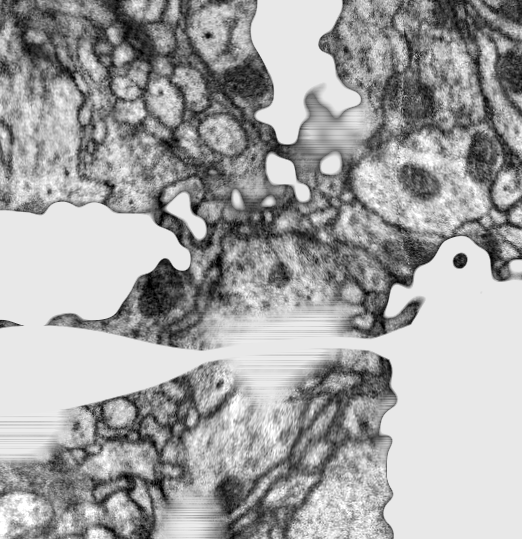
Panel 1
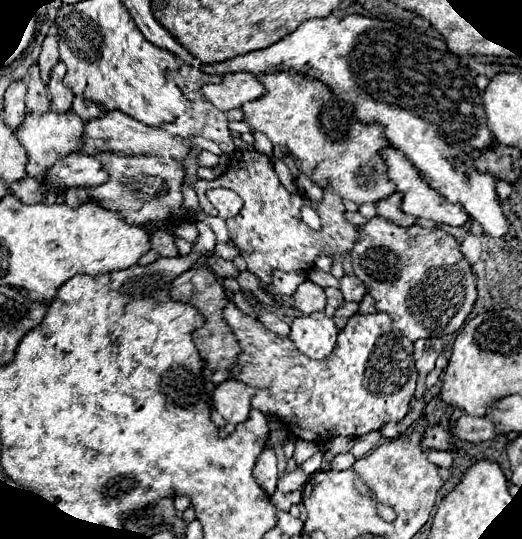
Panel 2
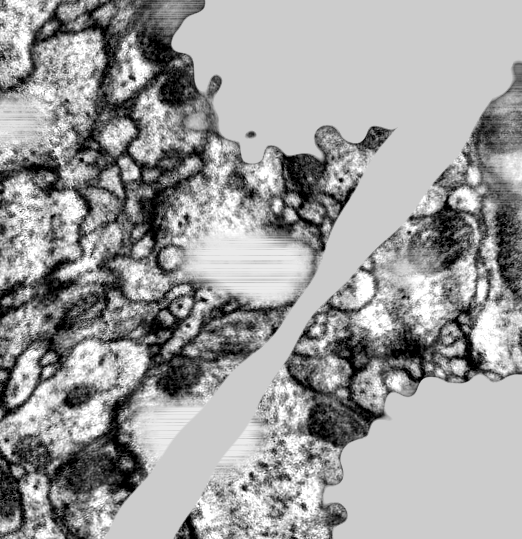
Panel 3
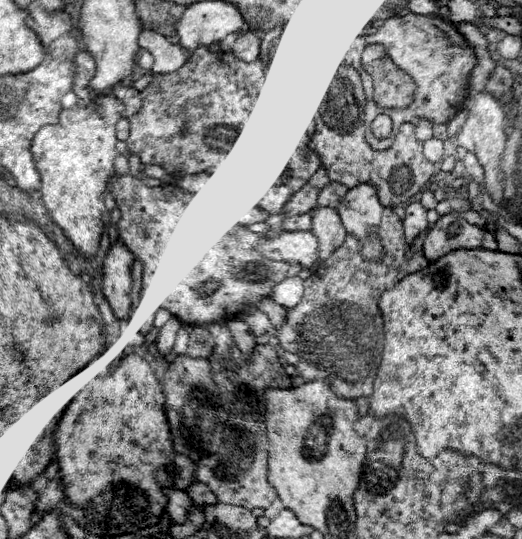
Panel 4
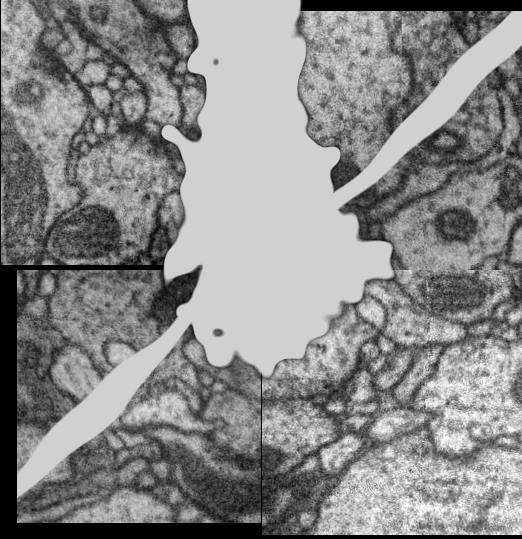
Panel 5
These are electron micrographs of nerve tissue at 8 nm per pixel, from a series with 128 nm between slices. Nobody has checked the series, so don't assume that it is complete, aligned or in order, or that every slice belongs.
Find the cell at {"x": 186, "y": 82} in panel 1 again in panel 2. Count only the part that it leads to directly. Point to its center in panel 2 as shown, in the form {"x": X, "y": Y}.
{"x": 231, "y": 397}

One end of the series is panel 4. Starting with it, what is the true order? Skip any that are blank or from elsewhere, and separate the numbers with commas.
4, 1, 5, 3, 2

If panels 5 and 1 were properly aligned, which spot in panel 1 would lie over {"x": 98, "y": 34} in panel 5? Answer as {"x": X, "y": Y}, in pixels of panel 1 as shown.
{"x": 98, "y": 20}

